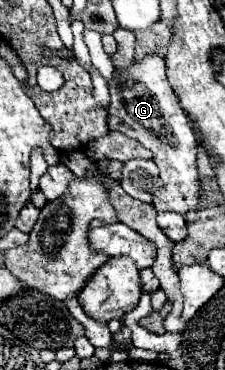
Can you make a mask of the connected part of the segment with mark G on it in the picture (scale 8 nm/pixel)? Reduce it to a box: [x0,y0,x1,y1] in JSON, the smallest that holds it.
[109,54,203,216]

